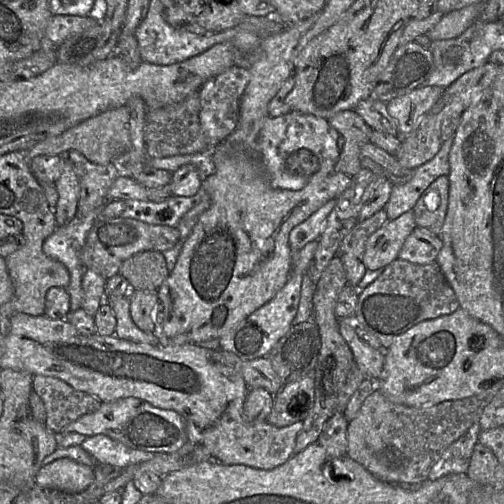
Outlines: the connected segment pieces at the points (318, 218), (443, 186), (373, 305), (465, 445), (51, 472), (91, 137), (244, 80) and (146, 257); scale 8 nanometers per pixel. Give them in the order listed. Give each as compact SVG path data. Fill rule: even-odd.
M336 199L329 200L289 233L289 244L293 251L300 251L306 244L319 239L326 227L327 218L336 205Z
M439 176L422 194L413 207L418 227L440 235L448 209L449 178Z
M396 259L360 292L355 324L376 336L388 350L398 336L418 323L452 314L459 308L454 290L436 262L419 265Z
M479 421L475 422L463 436L445 450L440 460L432 467L428 479L438 480L449 474L467 474L481 431Z
M60 458L43 465L36 475L36 484L68 493L80 493L94 481L94 468L70 458Z
M126 106L109 109L89 118L60 135L48 137L25 151L28 162L40 155L65 156L69 151L76 150L83 154L90 162L98 165L114 164L120 175L124 171L124 164L130 162L130 113Z
M232 66L222 73L210 78L199 89L200 125L207 138L208 150L213 150L218 144L226 140L237 128L240 117L240 103L244 90L250 80L248 69Z
M158 251L139 252L125 260L119 273L127 279L130 290L158 290L169 276L164 254Z

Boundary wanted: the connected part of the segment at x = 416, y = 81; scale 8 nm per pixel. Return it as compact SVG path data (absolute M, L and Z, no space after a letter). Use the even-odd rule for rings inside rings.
M415 42L399 45L380 75L372 96L387 103L425 86L433 70L434 58L430 49Z

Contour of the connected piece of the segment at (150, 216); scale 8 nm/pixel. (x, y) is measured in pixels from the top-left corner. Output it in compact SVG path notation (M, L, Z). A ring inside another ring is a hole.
M201 187L191 197L171 196L162 202L126 200L120 218L132 218L148 224L177 227L180 219L209 194Z

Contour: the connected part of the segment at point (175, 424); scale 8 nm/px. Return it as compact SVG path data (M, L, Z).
M134 397L102 402L97 411L81 416L62 431L63 434L73 432L86 437L106 435L130 448L156 454L175 452L188 441L185 419L178 412L154 407Z

